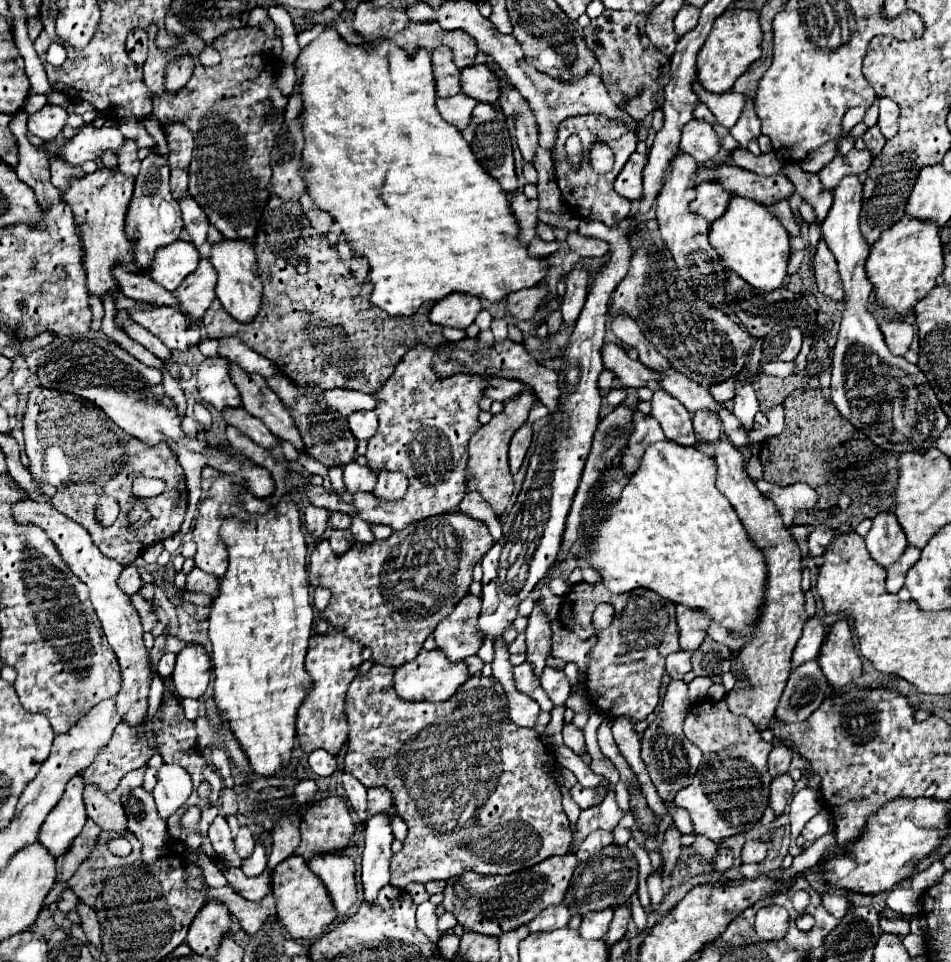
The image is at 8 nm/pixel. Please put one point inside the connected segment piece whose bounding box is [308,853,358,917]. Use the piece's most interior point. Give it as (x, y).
(336, 871)

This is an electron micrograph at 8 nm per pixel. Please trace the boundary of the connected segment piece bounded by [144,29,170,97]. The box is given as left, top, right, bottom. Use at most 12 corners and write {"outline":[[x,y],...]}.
{"outline":[[150,29],[150,53],[144,63],[144,81],[156,97],[162,91],[168,55],[154,45],[156,29]]}

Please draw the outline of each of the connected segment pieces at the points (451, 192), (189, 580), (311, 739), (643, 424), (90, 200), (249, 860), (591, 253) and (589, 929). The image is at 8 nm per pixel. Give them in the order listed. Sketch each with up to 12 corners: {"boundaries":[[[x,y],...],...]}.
{"boundaries":[[[312,41],[300,175],[370,303],[546,263],[436,109],[430,53]],[[192,569],[186,593],[214,595],[218,577]],[[310,637],[312,679],[298,709],[306,753],[336,755],[348,737],[344,693],[362,645]],[[638,411],[622,457],[626,475],[636,471],[646,445],[664,439],[654,417]],[[72,177],[88,291],[118,297],[116,265],[144,275],[126,235],[134,179]],[[258,841],[254,853],[242,859],[246,877],[266,869],[266,847]],[[568,231],[568,247],[580,257],[602,257],[608,245]],[[614,909],[588,913],[578,929],[582,939],[604,939]]]}

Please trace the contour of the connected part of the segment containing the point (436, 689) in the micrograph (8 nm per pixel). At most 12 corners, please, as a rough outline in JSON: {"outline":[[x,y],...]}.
{"outline":[[440,649],[398,667],[404,701],[446,701],[470,677]]}

